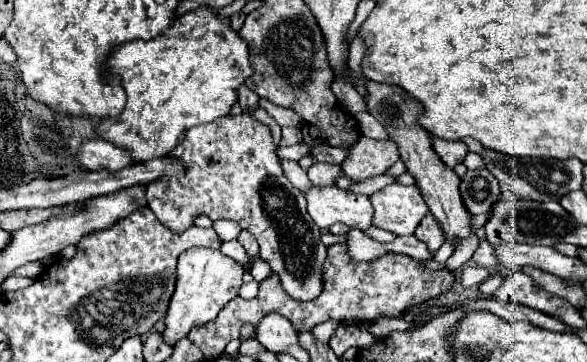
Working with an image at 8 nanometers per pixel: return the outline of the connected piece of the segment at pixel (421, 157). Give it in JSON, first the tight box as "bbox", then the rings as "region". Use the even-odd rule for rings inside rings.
{"bbox":[366,82,474,244],"region":[[[368,82],[366,88],[368,88],[366,104],[368,104],[370,114],[388,130],[390,138],[398,144],[400,158],[404,160],[408,172],[416,178],[416,186],[420,188],[434,218],[442,224],[446,236],[454,238],[458,244],[460,240],[474,234],[474,230],[470,228],[472,216],[466,212],[466,206],[462,204],[460,190],[458,190],[460,178],[448,166],[442,166],[438,154],[432,150],[430,134],[426,130],[422,130],[422,126],[418,124],[418,114],[422,110],[422,106],[418,106],[418,102],[414,102],[414,100],[402,100],[404,92],[398,90],[396,86],[390,86],[390,84]]]}

